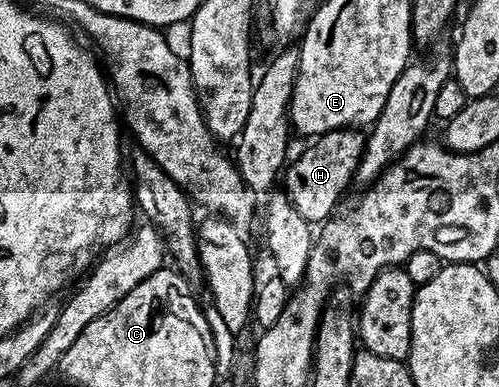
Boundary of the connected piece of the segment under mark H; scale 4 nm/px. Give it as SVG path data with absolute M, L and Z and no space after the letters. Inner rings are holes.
M338 128L326 132L323 136L314 137L313 142L308 143L311 145L296 160L294 157L286 165L285 191L293 206L297 206L297 214L301 214L301 218L305 218L308 222L322 222L339 207L344 199L343 191L346 190L347 183L352 183L356 179L364 141L365 136L362 131L355 128Z

